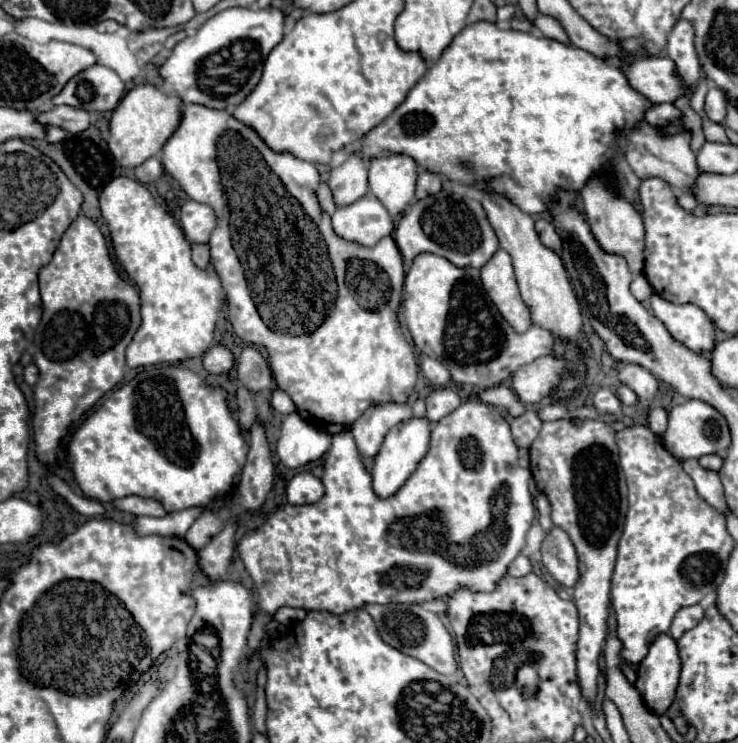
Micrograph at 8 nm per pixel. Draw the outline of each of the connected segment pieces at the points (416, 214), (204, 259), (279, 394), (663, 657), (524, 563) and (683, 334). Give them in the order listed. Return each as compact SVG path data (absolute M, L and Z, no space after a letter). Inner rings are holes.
M439 191L431 197L415 201L397 223L393 239L405 263L411 263L419 253L433 253L463 269L483 267L499 249L499 239L487 221L483 205L453 191Z
M193 245L191 249L193 249L193 263L199 269L209 267L209 247L207 245Z
M273 389L271 393L271 407L277 411L277 413L293 413L295 411L295 403L291 401L291 397L287 393L283 393L281 389Z
M659 635L651 643L647 657L639 663L637 681L633 683L651 713L663 715L671 707L679 685L679 673L681 661L673 637Z
M525 555L515 557L515 561L511 561L511 565L509 565L509 569L507 569L507 573L513 575L513 577L523 577L523 575L527 575L529 571L531 571L531 563L529 563L529 559L527 559Z
M653 295L649 299L651 311L663 325L667 325L667 331L675 341L683 343L687 349L701 353L711 351L715 341L715 327L711 319L699 309L697 305L675 305L659 295Z

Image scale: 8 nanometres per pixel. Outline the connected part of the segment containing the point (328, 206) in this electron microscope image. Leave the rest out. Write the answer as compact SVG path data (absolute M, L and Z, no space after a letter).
M323 183L323 185L319 187L317 199L319 199L319 205L321 205L321 209L323 209L325 213L331 215L331 213L337 209L335 203L333 203L333 197L331 197L331 191L329 191L329 185L327 185L327 183Z

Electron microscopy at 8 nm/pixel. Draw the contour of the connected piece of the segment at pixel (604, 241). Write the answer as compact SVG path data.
M607 167L603 169L603 173L597 173L587 181L587 185L581 189L581 199L585 205L587 219L591 223L591 231L599 241L599 245L607 253L625 257L631 273L639 275L643 271L643 239L645 239L643 221L639 211L621 193L617 193L615 183L617 183L617 171L613 167Z

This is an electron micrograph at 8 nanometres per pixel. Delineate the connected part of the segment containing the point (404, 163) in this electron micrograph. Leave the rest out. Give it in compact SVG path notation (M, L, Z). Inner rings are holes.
M407 155L377 157L369 161L369 189L391 217L401 215L415 199L417 165Z

